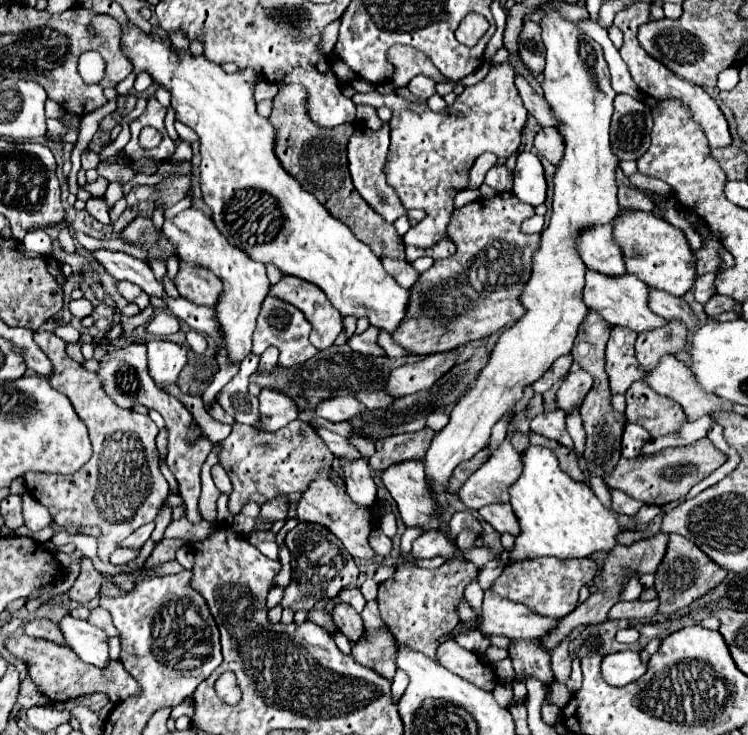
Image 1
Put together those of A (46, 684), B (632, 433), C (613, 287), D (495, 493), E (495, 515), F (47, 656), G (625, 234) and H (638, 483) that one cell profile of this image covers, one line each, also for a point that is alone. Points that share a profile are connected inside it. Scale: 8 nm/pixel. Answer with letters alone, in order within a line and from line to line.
A F
B
C
D
E
G
H

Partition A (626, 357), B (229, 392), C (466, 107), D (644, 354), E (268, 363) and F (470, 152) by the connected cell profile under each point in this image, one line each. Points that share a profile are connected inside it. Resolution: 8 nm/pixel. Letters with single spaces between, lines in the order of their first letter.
A
B
C F
D
E

